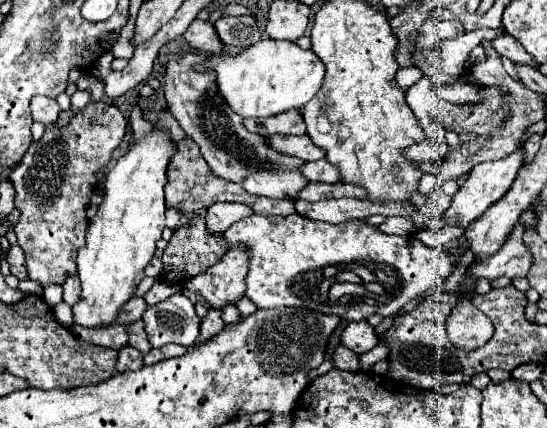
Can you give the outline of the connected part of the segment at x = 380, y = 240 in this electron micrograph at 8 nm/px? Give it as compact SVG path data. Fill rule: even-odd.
M253 214L235 222L223 236L229 246L245 244L251 248L251 266L247 274L245 294L255 302L257 308L299 306L323 314L337 314L349 322L365 320L371 314L397 314L409 300L417 298L427 288L443 284L457 268L447 248L425 246L415 236L385 234L377 226L367 224L365 220L327 224L303 218L299 214L291 214L287 218ZM333 290L343 292L343 296L335 296Z

